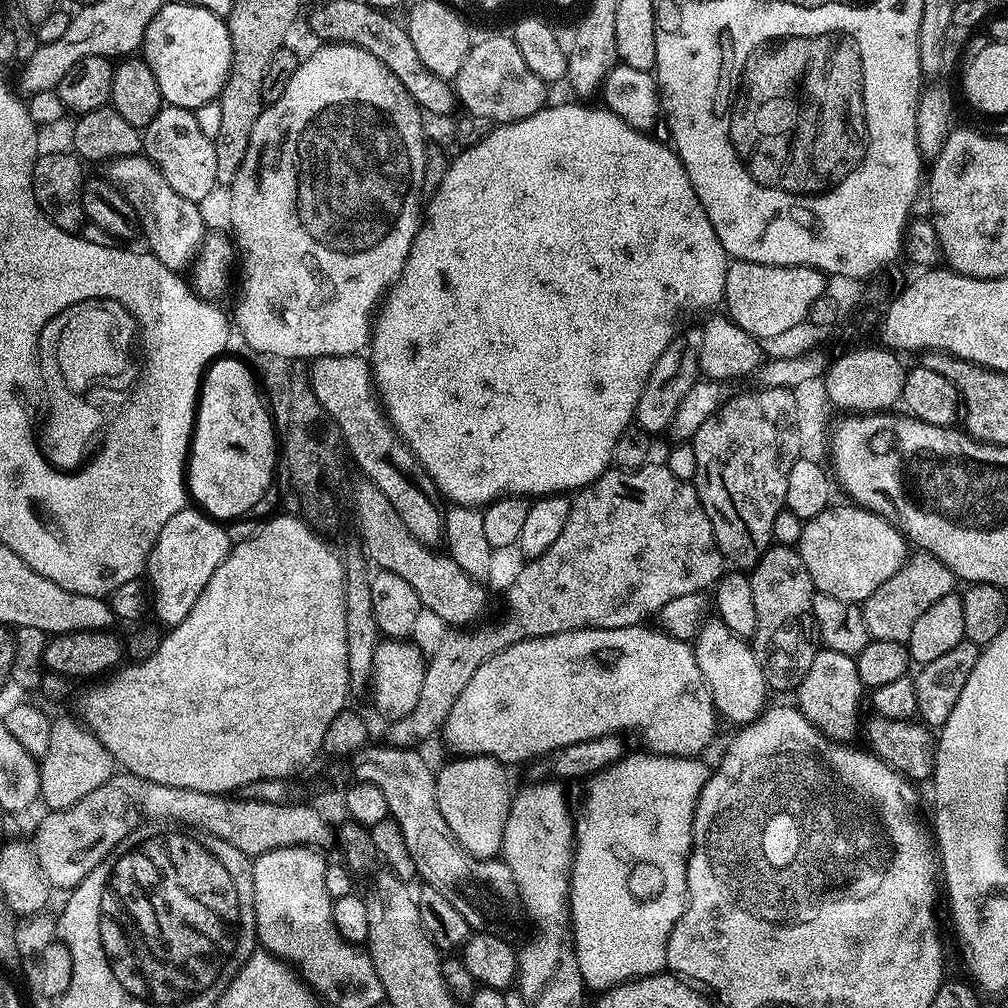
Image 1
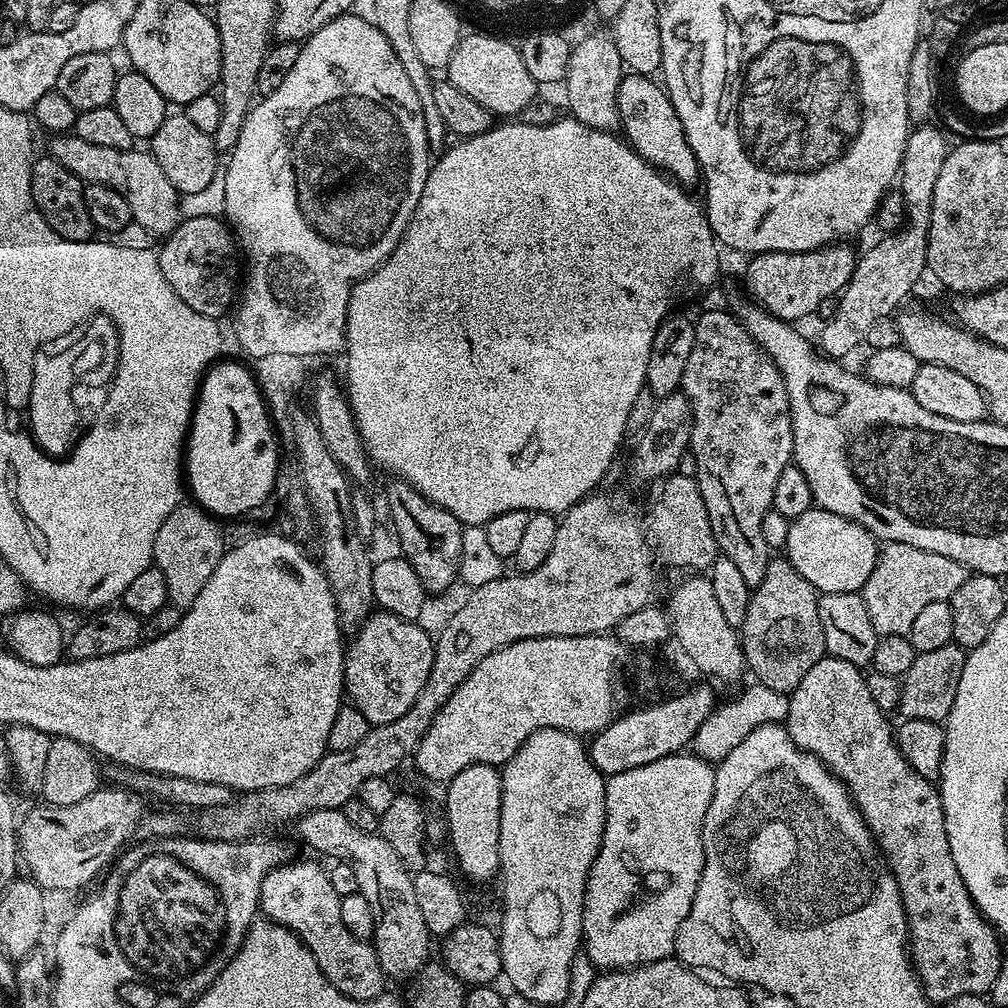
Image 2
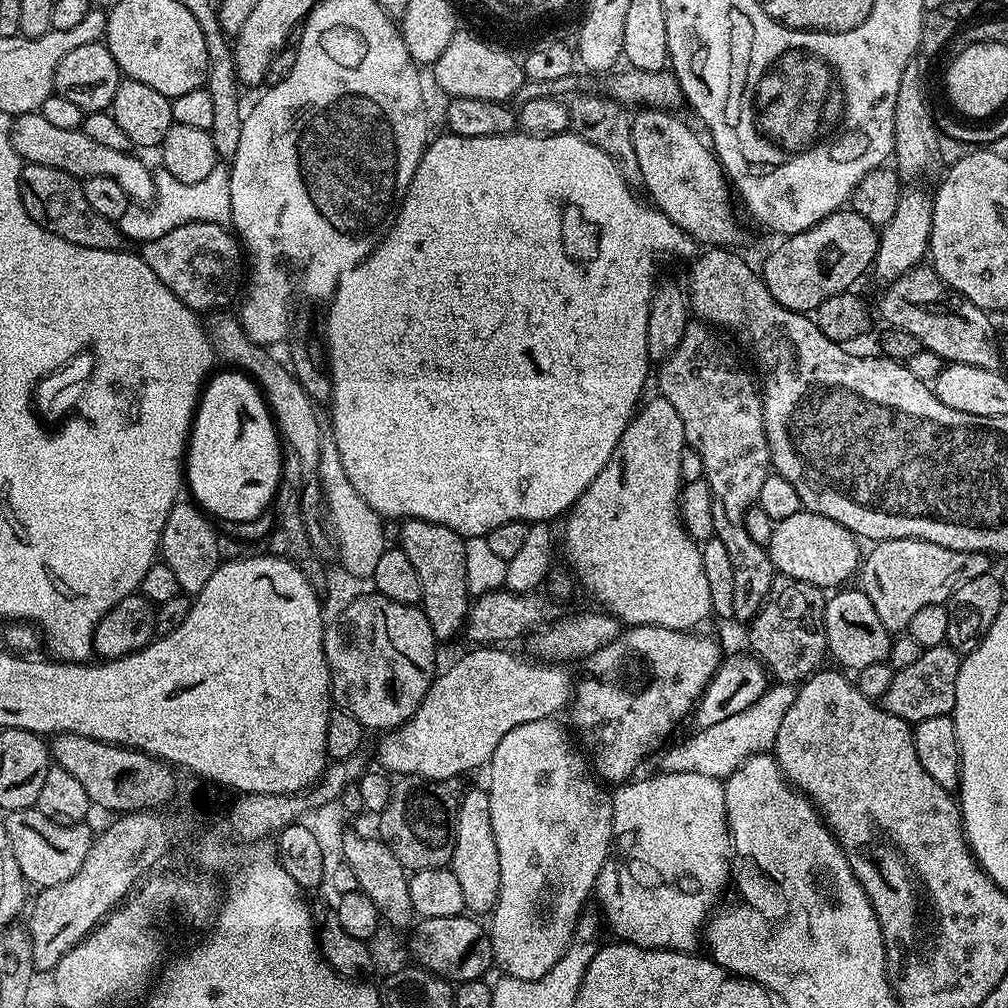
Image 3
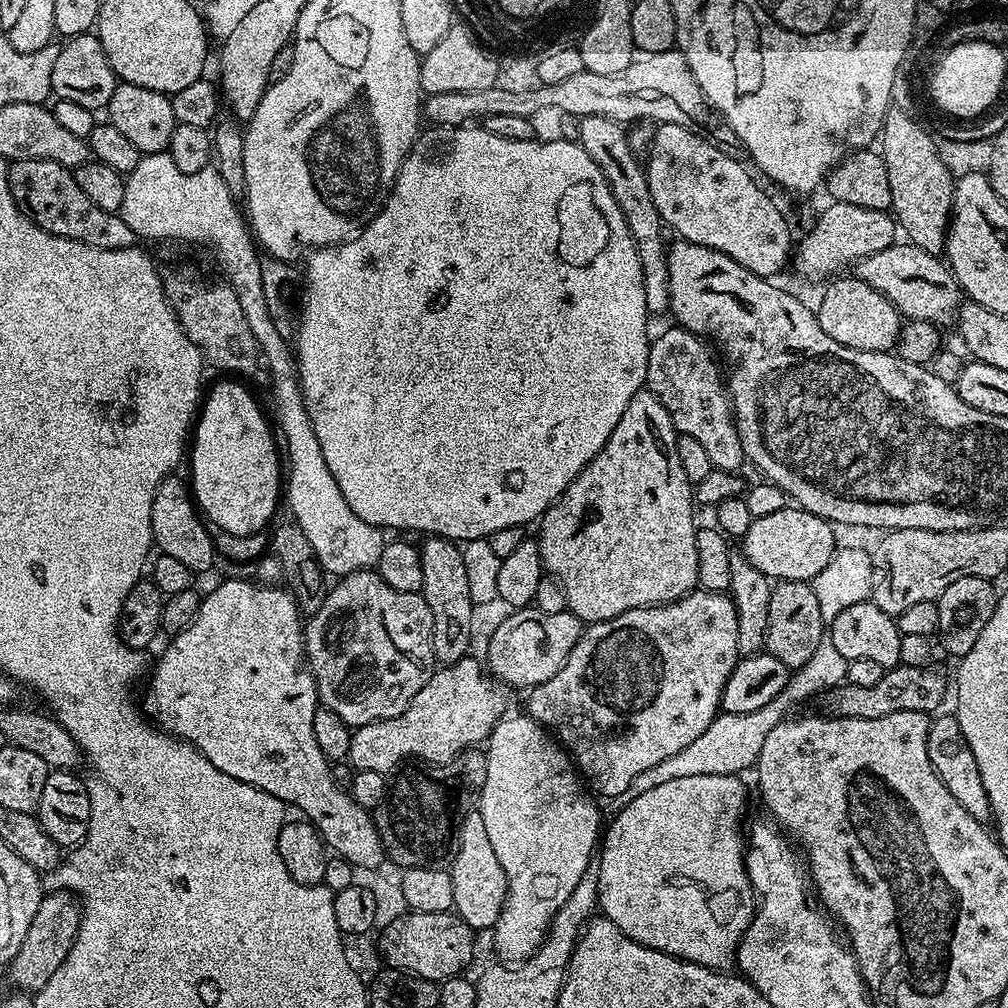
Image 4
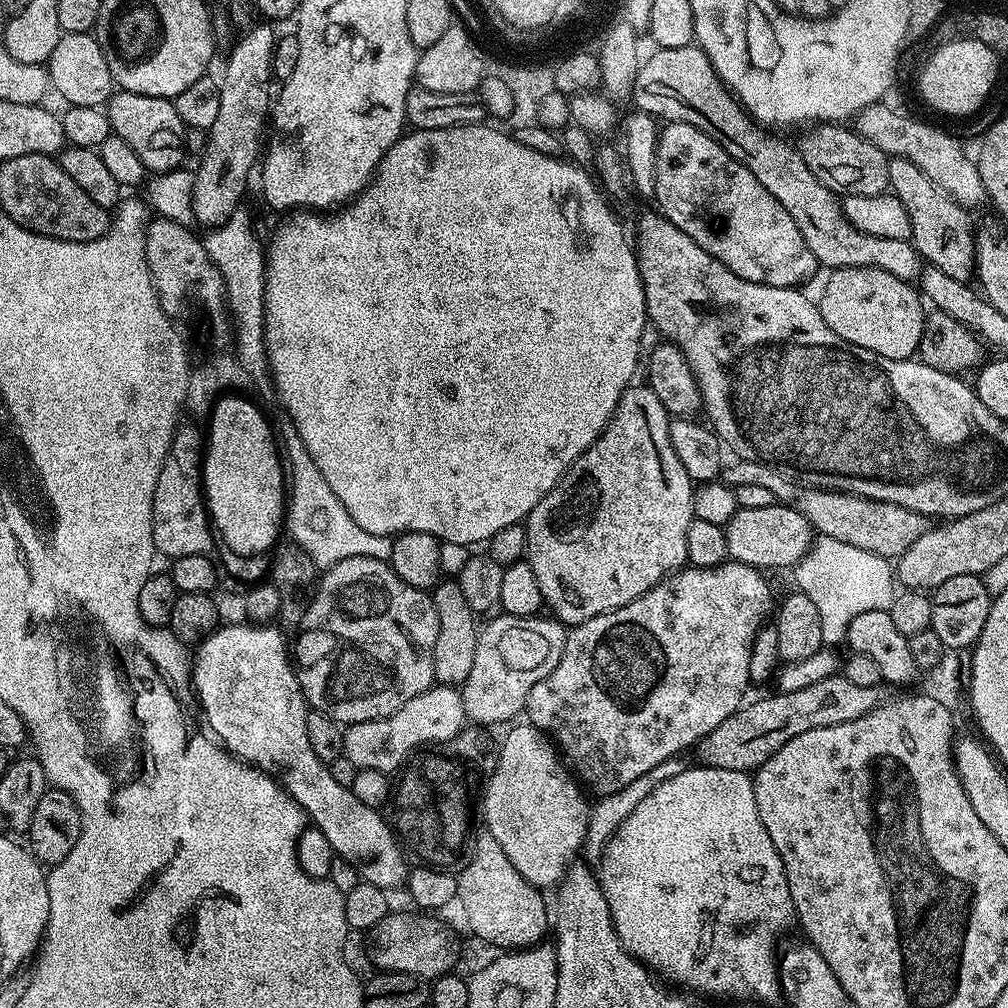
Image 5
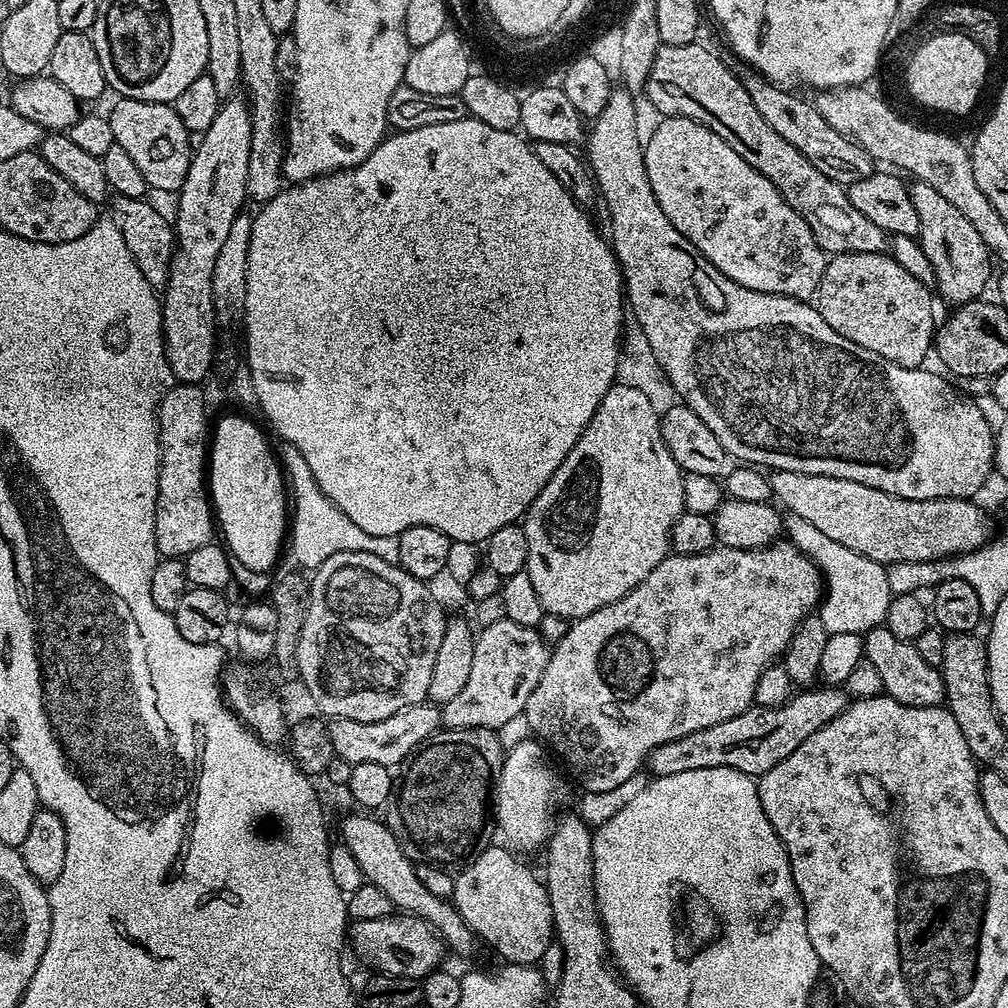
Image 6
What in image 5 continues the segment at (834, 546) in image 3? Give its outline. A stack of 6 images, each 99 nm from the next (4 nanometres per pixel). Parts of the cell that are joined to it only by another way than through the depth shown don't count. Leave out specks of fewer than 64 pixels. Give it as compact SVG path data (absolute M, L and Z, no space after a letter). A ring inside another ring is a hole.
M779 502L761 506L758 510L737 507L734 518L724 525L728 555L735 563L748 564L752 568L795 569L800 559L808 553L814 539L814 529L798 509Z

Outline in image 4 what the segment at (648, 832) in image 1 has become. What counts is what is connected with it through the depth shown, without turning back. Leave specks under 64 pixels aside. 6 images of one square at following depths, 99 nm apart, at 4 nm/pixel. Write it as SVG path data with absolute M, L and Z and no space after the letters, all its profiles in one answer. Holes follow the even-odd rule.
M702 774L701 776L691 776L690 778L674 778L674 782L662 782L662 786L654 786L654 790L646 790L646 794L638 794L638 798L634 798L628 804L623 805L619 810L620 813L612 820L612 825L607 825L606 831L602 836L602 847L598 852L598 859L600 861L600 898L598 901L598 908L603 915L608 917L610 922L614 922L614 926L618 926L618 930L622 930L622 934L626 934L634 942L638 942L647 948L653 948L659 952L665 952L671 956L676 956L679 960L688 960L692 964L701 964L703 968L714 968L717 970L724 970L729 967L736 959L736 948L740 944L740 940L744 937L745 930L750 926L752 917L755 916L758 907L758 897L752 887L752 882L748 877L748 869L744 866L744 857L746 855L746 840L742 835L740 836L740 815L744 812L744 784L739 775L734 776L719 776L718 774Z

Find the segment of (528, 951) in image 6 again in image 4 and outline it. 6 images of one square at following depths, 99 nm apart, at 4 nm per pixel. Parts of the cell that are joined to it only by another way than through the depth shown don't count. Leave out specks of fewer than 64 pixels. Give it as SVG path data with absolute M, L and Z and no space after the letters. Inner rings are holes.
M478 810L469 812L460 824L460 845L450 871L454 882L452 906L456 915L473 930L495 929L508 897L508 883L502 870L502 862L498 862L498 857L494 855L494 846L490 846L490 837L486 835L486 822L482 822L482 814Z

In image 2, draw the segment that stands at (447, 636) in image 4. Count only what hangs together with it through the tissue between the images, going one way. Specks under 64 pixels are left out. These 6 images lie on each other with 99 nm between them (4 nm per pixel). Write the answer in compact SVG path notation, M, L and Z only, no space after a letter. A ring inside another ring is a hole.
M392 478L388 484L388 512L392 515L392 524L396 527L396 536L400 539L404 559L414 566L414 574L422 578L425 593L444 592L452 583L457 583L462 554L462 538L465 525L454 514L442 510L430 502L419 490L407 484L405 480Z

